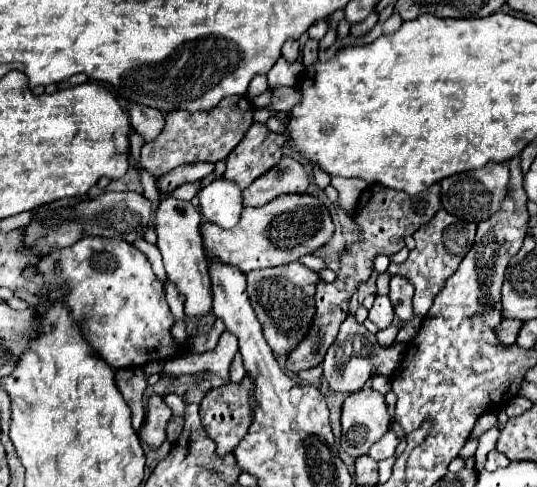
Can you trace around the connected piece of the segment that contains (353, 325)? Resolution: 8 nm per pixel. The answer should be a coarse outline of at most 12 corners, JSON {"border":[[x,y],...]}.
{"border":[[346,315],[324,357],[332,391],[354,393],[372,369],[394,373],[404,347],[380,347]]}

